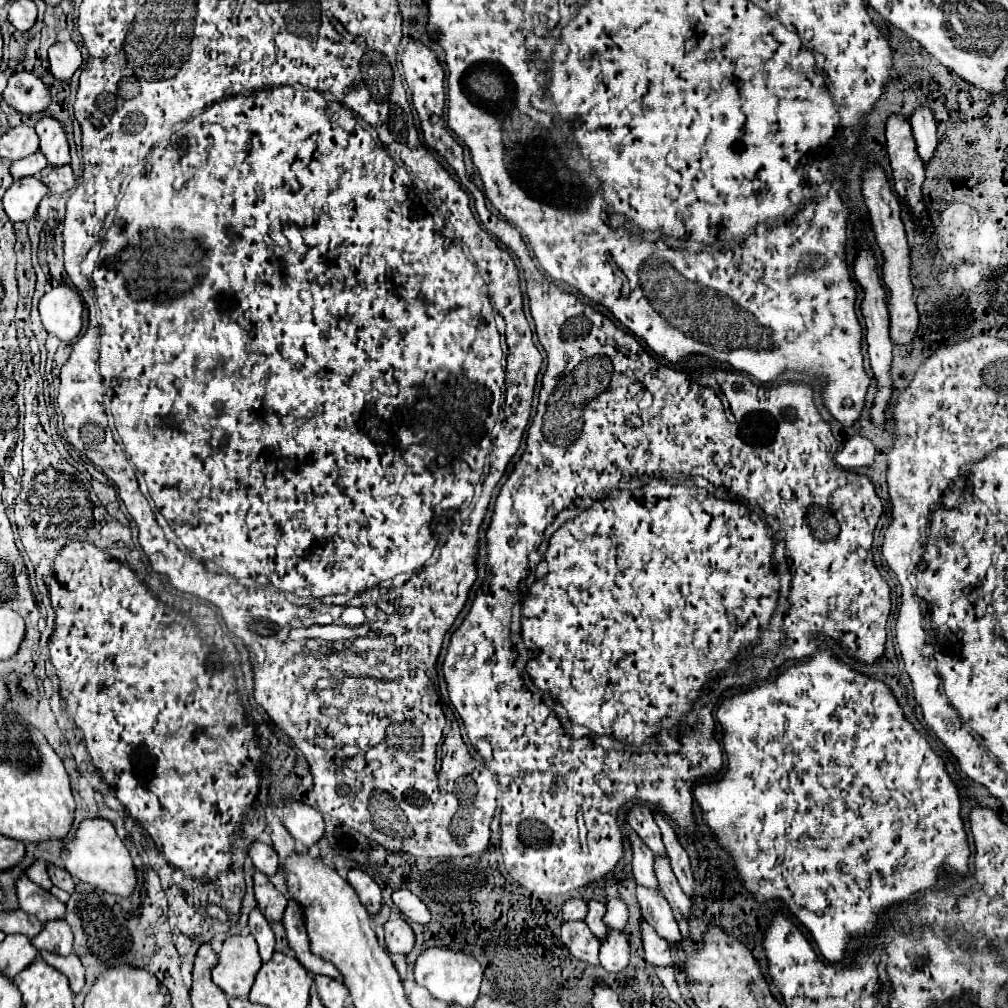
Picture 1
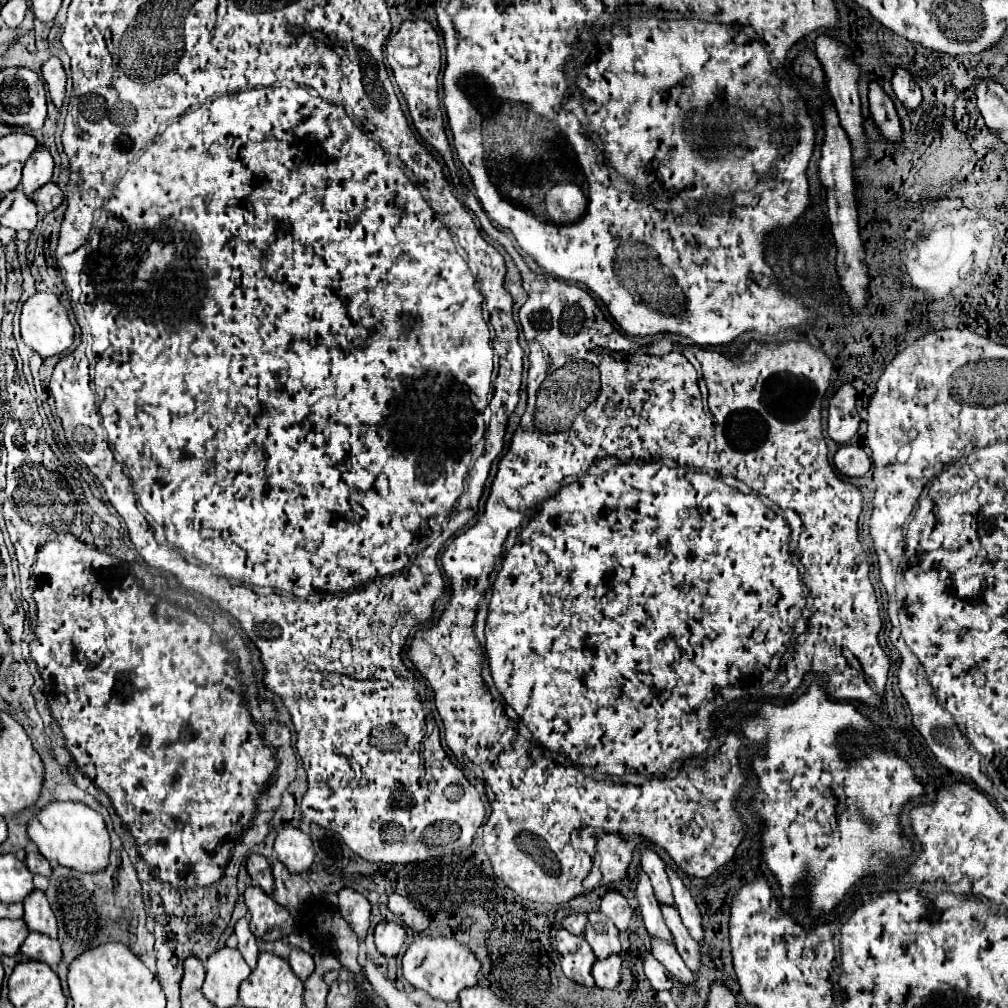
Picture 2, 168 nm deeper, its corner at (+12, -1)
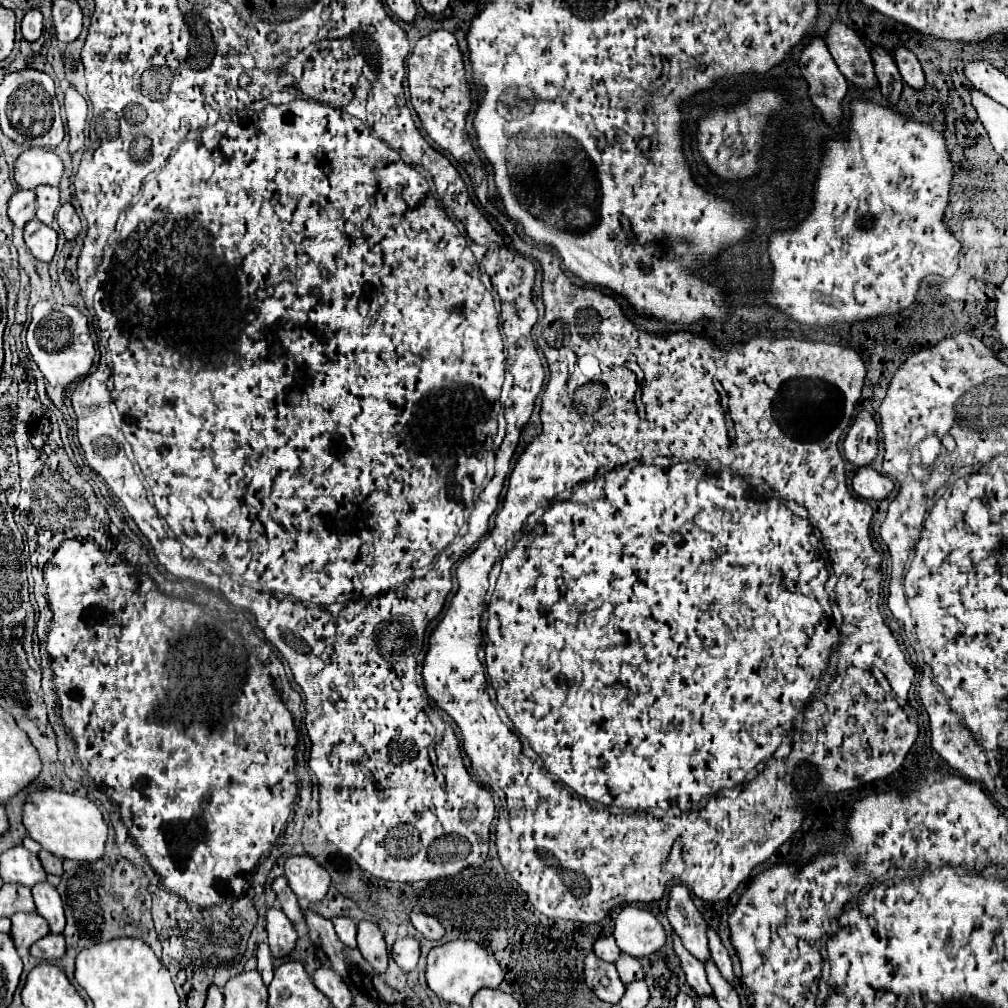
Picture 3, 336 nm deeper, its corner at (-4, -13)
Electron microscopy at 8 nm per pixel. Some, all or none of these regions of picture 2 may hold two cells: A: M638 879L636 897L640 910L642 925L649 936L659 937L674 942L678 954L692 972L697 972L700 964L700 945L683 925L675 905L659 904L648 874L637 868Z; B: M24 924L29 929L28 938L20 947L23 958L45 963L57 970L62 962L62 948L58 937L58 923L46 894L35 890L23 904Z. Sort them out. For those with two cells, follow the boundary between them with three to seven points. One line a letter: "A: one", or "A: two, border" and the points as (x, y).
A: two, border (660, 904), (659, 909), (673, 940)
B: two, border (29, 932), (39, 932), (56, 940)

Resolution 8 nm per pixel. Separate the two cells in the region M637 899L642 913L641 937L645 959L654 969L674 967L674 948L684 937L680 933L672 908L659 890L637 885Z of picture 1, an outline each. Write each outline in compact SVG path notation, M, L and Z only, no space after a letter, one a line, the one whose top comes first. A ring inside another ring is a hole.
M637 885L637 899L642 919L656 930L658 936L677 949L684 942L684 937L680 933L672 908L663 894L659 890Z
M641 919L641 934L645 959L649 965L654 969L675 966L672 958L675 953L673 947L664 938L658 936L656 930L644 919Z

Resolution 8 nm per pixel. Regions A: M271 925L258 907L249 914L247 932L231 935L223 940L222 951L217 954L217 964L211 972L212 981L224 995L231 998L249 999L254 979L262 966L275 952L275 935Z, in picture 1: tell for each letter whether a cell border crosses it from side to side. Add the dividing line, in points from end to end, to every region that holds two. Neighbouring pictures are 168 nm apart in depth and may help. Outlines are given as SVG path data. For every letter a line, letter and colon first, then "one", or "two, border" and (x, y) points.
A: two, border (247, 933), (254, 938), (259, 957), (263, 962)

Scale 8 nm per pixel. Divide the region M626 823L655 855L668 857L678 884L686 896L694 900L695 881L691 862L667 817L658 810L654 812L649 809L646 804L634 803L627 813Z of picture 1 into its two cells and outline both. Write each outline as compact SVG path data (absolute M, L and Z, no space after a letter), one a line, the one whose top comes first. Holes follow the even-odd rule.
M634 803L627 813L626 823L630 825L642 842L655 852L657 856L667 856L665 846L662 841L661 831L655 822L654 811L646 804Z
M656 810L654 813L656 824L661 831L662 841L667 851L667 857L671 864L672 871L678 880L678 884L690 899L695 899L695 881L691 862L686 850L680 845L671 824L668 823L667 817Z

